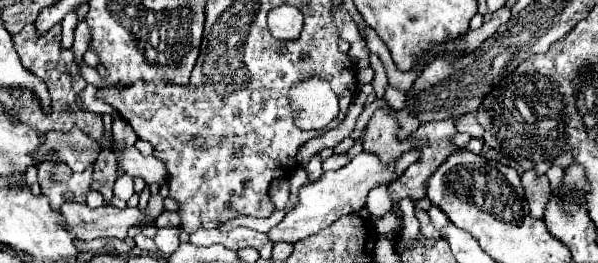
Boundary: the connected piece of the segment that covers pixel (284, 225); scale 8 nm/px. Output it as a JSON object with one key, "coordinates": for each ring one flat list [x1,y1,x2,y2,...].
{"coordinates":[[363,151,357,157,353,157,343,169,337,171,327,171,319,181,309,183,301,189,299,193,299,203,295,205,293,211,285,215,285,219,269,231,269,239,273,243,285,241,285,243,297,243,303,241,305,237,329,227,329,223,335,223,339,217,355,213,365,207,367,193,379,185,389,185,395,181,395,161,389,165,381,163,381,159,371,153]]}

